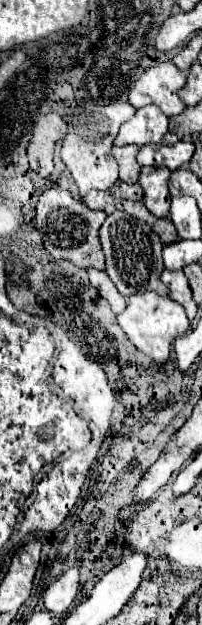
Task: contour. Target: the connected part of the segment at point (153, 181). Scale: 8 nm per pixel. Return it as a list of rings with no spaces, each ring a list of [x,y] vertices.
[[[144,166],[140,172],[140,186],[144,188],[144,204],[158,218],[166,218],[170,214],[168,178],[170,170],[164,166],[160,168]]]

